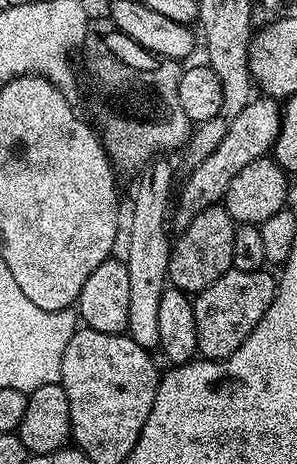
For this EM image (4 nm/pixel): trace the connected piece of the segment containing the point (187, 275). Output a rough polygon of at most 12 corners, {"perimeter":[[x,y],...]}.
{"perimeter":[[223,205],[175,236],[168,283],[185,293],[233,270],[236,228]]}

